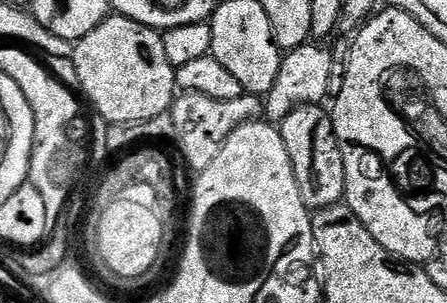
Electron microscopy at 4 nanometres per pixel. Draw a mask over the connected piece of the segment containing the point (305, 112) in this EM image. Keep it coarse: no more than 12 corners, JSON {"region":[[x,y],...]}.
{"region":[[301,106],[281,122],[312,212],[339,205],[346,173],[331,111]]}

